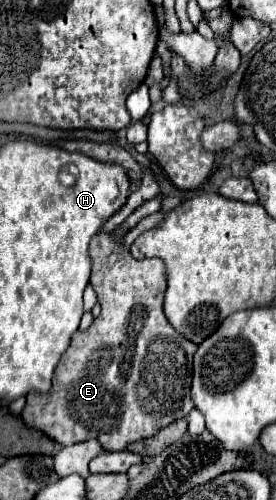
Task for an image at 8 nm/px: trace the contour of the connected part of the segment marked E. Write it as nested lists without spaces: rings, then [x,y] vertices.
[[[115,231],[97,233],[91,239],[89,253],[93,257],[91,285],[101,303],[101,315],[87,331],[77,331],[73,335],[71,345],[55,371],[51,391],[47,395],[29,393],[21,417],[27,427],[45,433],[59,445],[97,439],[105,451],[123,451],[129,443],[153,437],[159,429],[185,417],[193,409],[189,389],[197,345],[179,335],[163,313],[167,269],[161,259],[135,259],[125,247],[123,237],[115,237]]]

